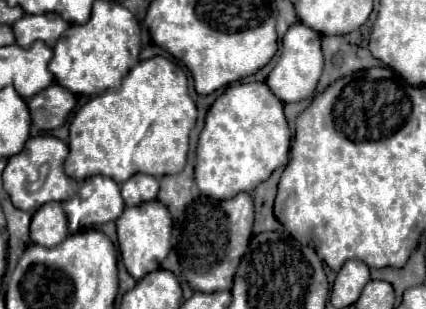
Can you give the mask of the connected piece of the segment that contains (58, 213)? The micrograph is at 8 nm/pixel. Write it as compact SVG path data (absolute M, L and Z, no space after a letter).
M51 201L35 211L31 217L30 238L33 243L41 247L55 247L63 237L69 235L67 231L67 217L61 203Z

